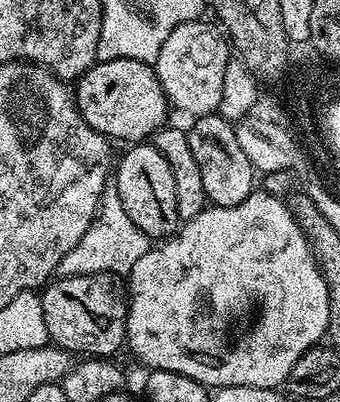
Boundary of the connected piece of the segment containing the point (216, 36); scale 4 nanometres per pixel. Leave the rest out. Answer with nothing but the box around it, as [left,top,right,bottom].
[154,20,232,117]

